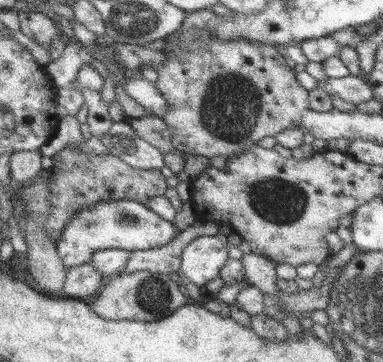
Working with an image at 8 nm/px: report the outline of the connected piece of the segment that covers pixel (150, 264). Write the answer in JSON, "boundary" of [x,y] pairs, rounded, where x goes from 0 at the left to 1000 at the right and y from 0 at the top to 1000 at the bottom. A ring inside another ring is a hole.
{"boundary":[[[507,619],[491,624],[436,677],[394,688],[342,693],[334,724],[321,735],[319,757],[342,757],[366,746],[407,749],[415,757],[454,754],[473,740],[473,707],[480,682],[517,652]]]}

